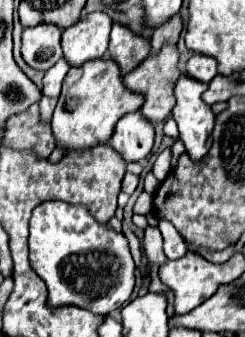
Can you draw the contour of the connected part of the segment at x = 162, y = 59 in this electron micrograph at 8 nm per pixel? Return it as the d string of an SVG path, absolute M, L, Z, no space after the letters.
M167 45L159 51L159 55L149 55L147 59L143 59L143 63L139 63L129 75L123 77L123 81L127 83L127 87L131 91L139 91L145 95L145 103L141 107L141 113L145 119L149 119L151 123L161 123L169 117L173 105L175 105L175 95L173 95L173 87L181 75L181 71L177 69L179 63L179 51L177 45Z

